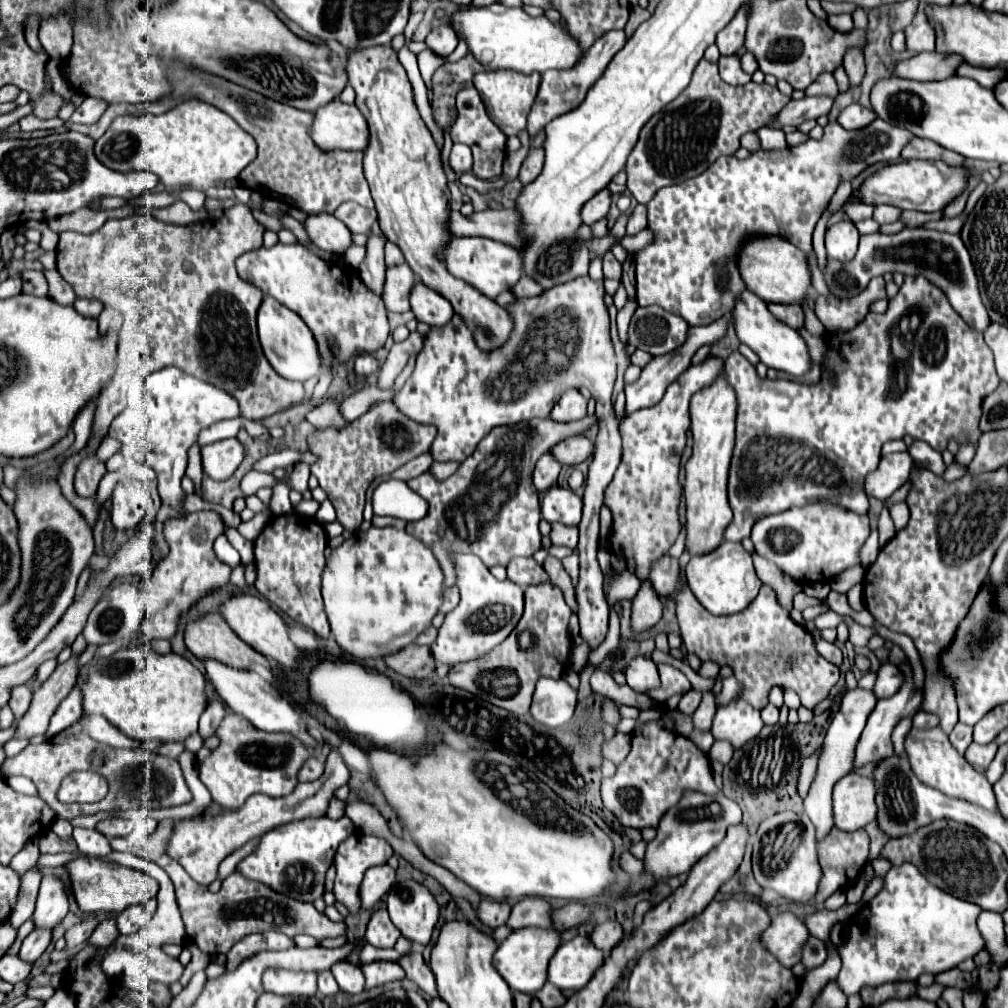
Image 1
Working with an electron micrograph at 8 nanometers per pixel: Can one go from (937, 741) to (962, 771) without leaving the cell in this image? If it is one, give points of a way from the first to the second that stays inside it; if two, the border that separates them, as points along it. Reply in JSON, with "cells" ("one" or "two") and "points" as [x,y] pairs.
{"cells":"one","points":[[942,761]]}

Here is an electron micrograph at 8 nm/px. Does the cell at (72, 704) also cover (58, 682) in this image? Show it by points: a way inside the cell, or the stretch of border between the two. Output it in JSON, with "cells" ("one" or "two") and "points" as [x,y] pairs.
{"cells":"two","points":[[44,735],[54,712],[62,703],[62,700],[70,693],[70,690],[74,688],[78,680]]}

